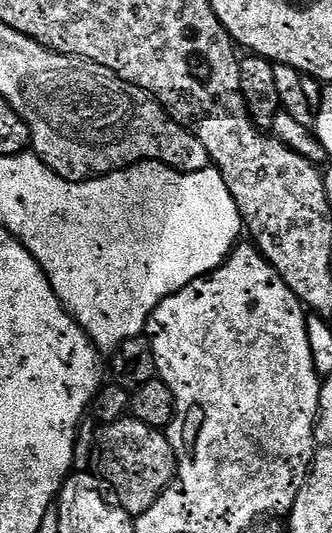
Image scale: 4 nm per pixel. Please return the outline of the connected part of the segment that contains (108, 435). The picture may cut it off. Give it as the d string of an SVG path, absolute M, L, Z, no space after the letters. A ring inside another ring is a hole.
M128 415L123 419L105 424L96 437L96 466L95 472L105 486L112 488L111 496L115 504L124 508L127 513L139 515L145 513L164 493L164 488L170 484L176 476L176 456L172 445L168 441L167 432L150 427L146 423L137 421L135 417Z

